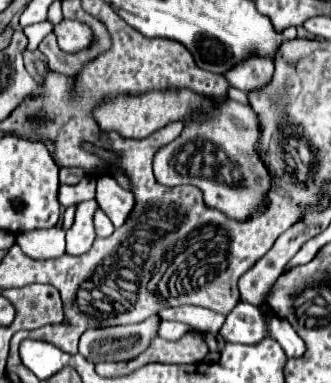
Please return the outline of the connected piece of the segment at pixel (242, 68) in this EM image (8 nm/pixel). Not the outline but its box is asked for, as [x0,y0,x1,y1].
[225,56,273,94]

